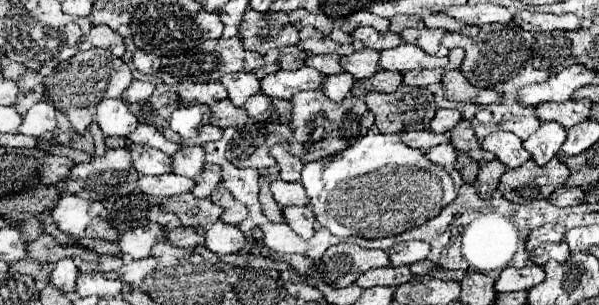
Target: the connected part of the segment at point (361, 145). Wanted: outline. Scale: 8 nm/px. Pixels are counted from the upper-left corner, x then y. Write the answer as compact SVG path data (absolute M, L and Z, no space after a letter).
M372 129L338 155L306 163L300 183L310 197L318 223L342 239L352 235L388 237L392 231L382 229L396 229L396 219L406 219L408 213L418 213L418 225L422 225L432 219L434 195L456 195L448 171L430 163L424 151L406 147L400 133L376 133Z

